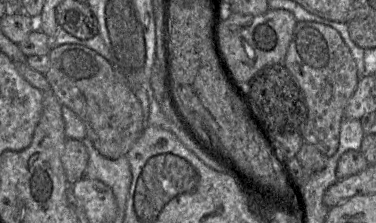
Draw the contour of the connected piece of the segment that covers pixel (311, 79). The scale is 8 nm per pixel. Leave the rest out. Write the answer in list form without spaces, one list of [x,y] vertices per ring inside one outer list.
[[[297,21],[284,65],[296,78],[305,96],[308,115],[300,129],[304,142],[331,157],[339,146],[345,107],[359,82],[357,65],[349,47],[331,26],[313,21]]]

